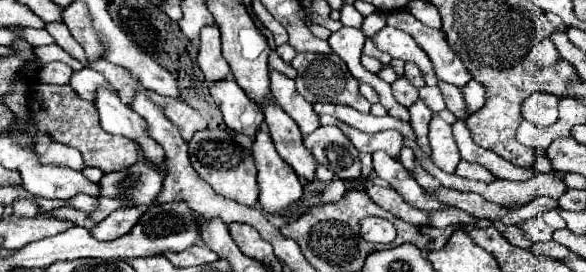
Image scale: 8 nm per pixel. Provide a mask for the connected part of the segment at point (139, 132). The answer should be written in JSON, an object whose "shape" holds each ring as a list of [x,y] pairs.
{"shape":[[[99,87],[97,97],[95,97],[95,107],[99,111],[101,127],[107,133],[131,137],[133,141],[141,145],[145,159],[149,159],[157,167],[163,167],[163,149],[155,145],[153,139],[147,137],[145,121],[139,119],[139,115],[131,107],[127,107],[113,89]]]}

